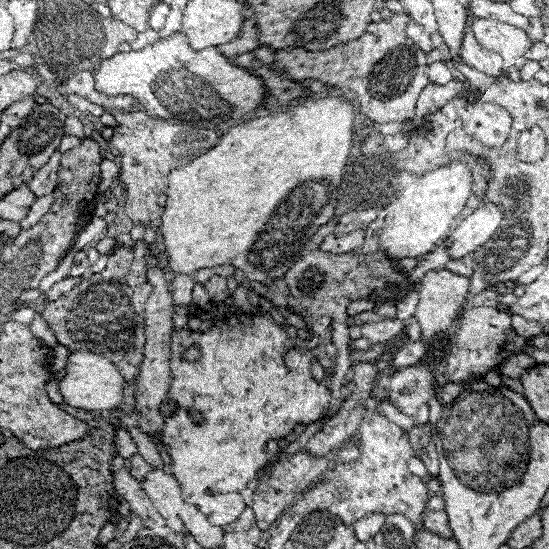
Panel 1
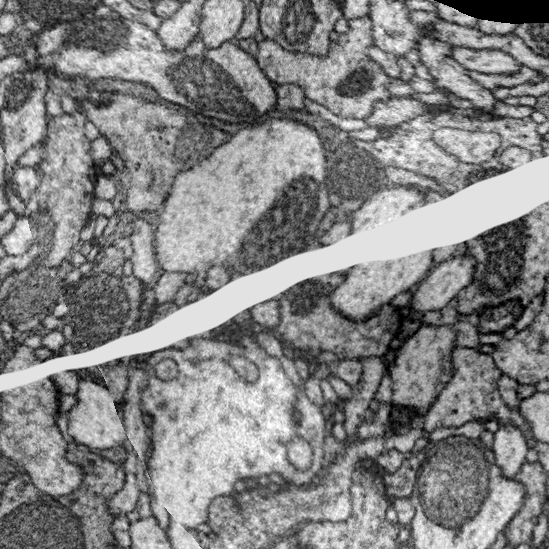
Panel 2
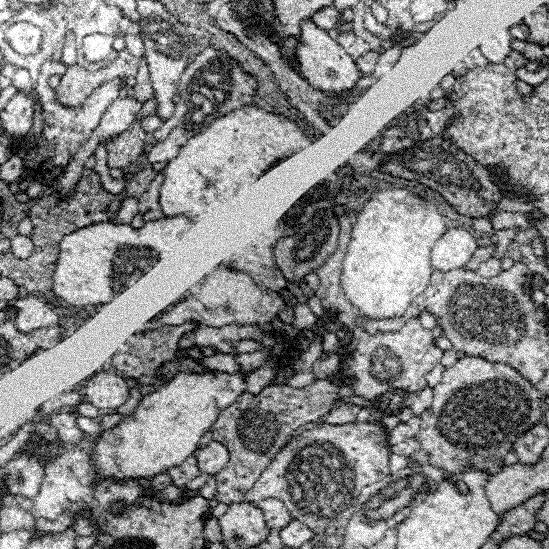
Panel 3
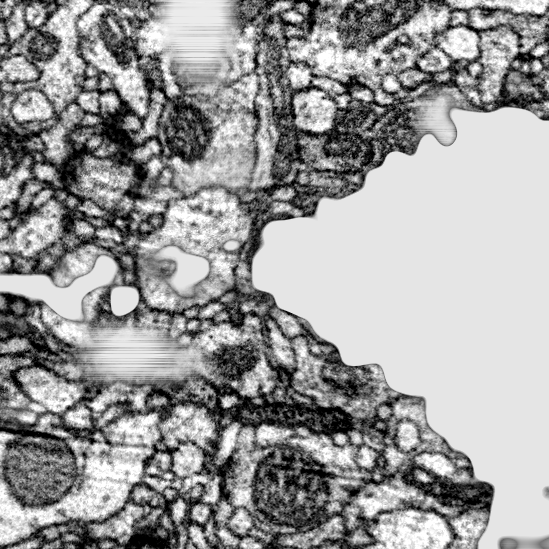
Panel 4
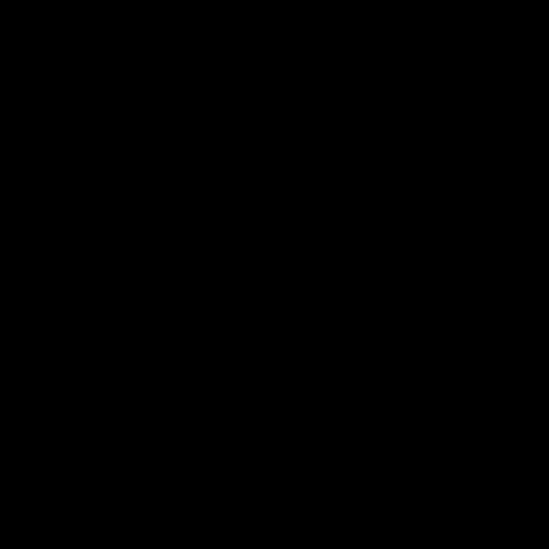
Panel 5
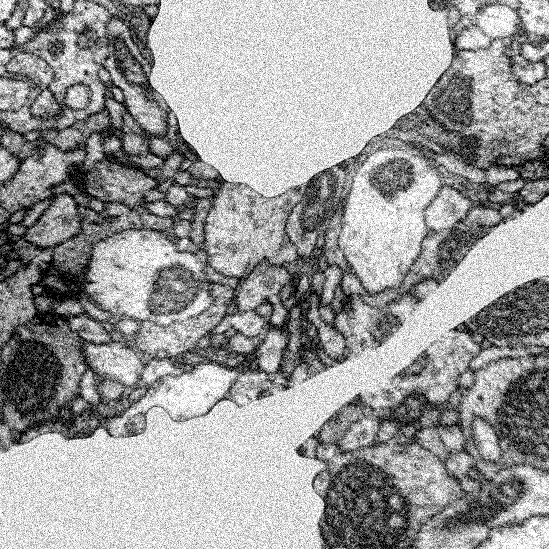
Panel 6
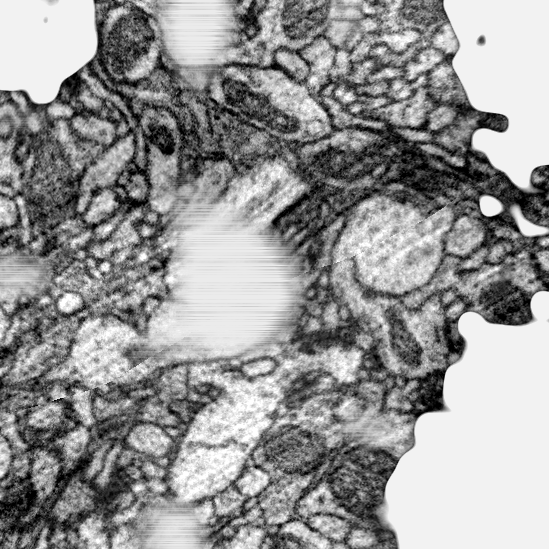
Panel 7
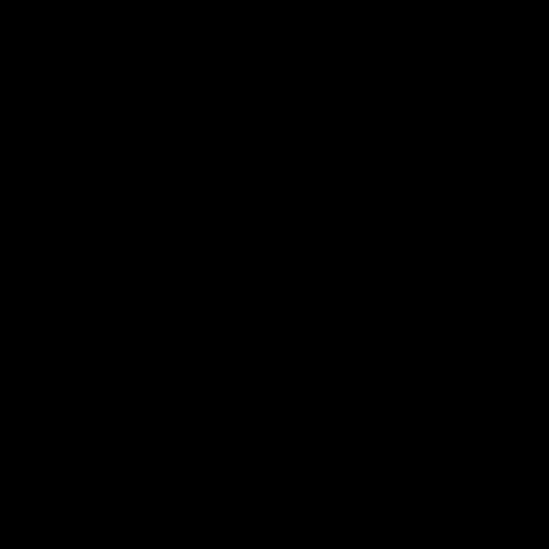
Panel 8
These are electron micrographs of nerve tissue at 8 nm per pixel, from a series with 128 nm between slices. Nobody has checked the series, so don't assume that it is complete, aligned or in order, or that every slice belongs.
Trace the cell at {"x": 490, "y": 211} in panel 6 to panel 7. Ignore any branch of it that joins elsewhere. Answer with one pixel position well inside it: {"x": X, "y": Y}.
{"x": 497, "y": 252}

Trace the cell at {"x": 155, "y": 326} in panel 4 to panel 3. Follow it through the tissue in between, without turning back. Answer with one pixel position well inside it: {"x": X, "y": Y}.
{"x": 141, "y": 354}

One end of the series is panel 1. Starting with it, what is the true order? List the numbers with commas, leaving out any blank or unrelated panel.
1, 2, 7, 3, 6, 4

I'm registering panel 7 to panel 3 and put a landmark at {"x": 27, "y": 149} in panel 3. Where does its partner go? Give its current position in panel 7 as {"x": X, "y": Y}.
{"x": 16, "y": 243}

